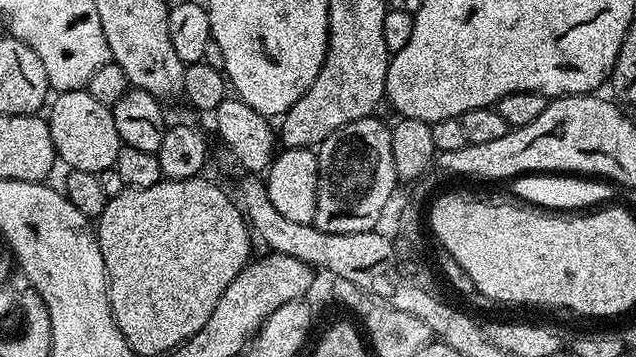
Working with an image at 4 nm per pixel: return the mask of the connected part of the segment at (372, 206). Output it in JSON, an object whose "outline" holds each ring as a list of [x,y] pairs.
{"outline":[[[378,117],[353,120],[337,132],[333,132],[317,147],[319,167],[317,168],[317,212],[314,226],[321,232],[369,232],[376,229],[387,210],[387,201],[397,187],[391,131],[388,123],[378,122]]]}

